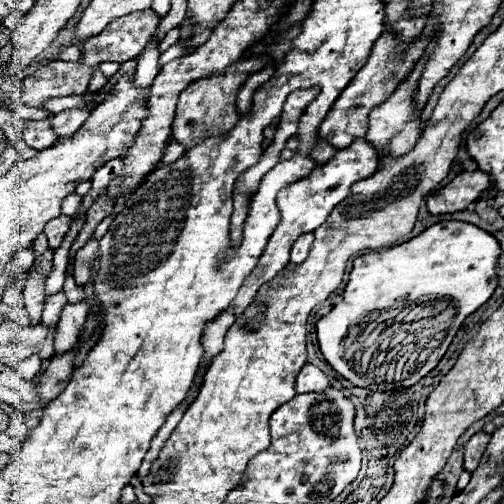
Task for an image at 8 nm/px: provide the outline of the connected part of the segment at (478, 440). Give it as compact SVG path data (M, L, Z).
M476 432L468 440L468 444L464 446L464 470L472 472L478 468L480 458L482 458L488 442L490 442L490 434L486 434L486 432Z

